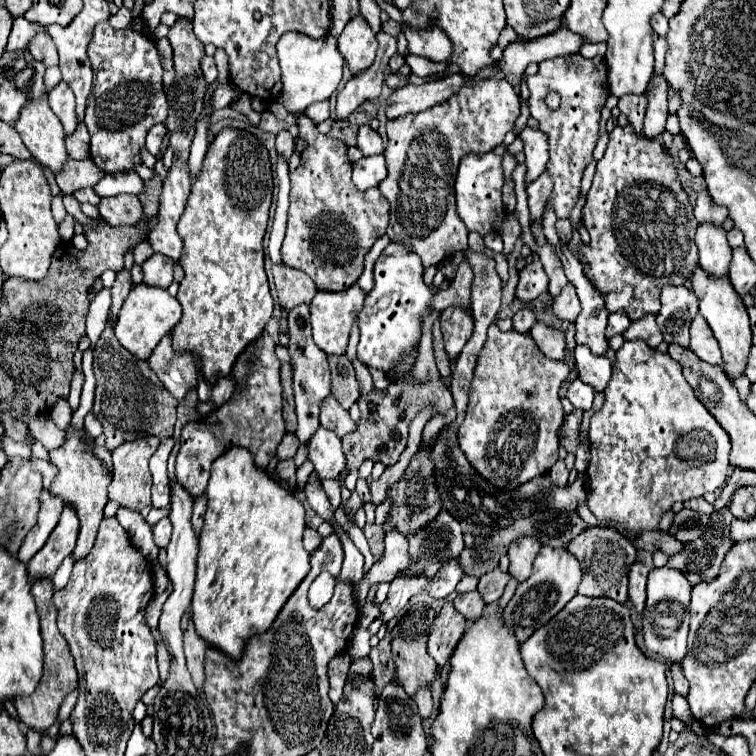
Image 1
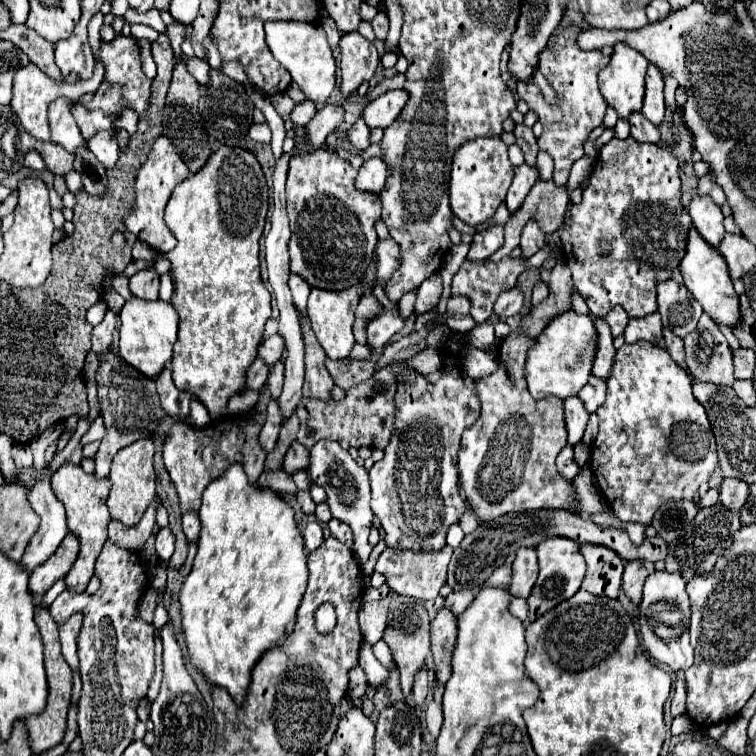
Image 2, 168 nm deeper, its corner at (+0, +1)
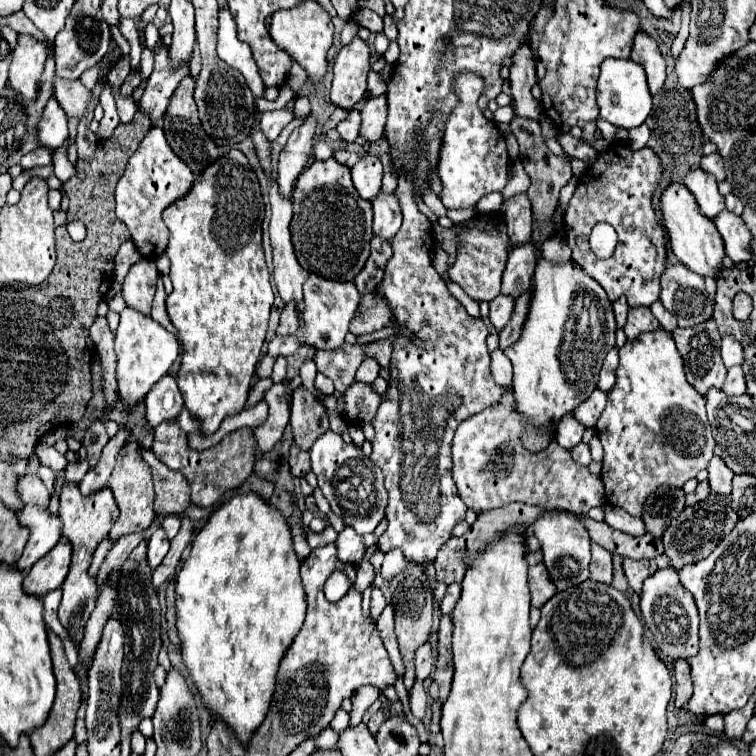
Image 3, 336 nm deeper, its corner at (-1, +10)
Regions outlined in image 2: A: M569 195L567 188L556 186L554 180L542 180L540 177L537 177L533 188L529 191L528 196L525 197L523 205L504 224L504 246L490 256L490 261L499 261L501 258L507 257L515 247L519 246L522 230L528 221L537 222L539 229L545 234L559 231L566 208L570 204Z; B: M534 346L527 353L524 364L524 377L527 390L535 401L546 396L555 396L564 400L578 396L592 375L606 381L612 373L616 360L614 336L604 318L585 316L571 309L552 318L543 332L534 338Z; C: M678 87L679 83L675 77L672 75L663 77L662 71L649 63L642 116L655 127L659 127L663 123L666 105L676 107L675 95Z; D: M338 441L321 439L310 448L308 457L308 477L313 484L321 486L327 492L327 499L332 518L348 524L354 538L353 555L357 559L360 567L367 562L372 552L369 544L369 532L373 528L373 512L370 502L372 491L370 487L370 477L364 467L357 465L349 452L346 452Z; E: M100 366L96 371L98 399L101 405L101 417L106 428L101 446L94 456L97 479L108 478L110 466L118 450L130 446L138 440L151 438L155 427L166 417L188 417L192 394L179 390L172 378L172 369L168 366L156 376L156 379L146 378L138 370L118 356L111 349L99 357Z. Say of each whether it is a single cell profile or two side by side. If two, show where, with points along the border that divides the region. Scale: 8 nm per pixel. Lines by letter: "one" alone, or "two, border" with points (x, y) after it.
A: one
B: two, border (594, 317), (593, 323), (597, 344), (591, 367), (592, 374)
C: two, border (664, 77), (663, 101), (666, 104)
D: one
E: two, border (155, 379), (154, 384), (158, 400), (166, 416)

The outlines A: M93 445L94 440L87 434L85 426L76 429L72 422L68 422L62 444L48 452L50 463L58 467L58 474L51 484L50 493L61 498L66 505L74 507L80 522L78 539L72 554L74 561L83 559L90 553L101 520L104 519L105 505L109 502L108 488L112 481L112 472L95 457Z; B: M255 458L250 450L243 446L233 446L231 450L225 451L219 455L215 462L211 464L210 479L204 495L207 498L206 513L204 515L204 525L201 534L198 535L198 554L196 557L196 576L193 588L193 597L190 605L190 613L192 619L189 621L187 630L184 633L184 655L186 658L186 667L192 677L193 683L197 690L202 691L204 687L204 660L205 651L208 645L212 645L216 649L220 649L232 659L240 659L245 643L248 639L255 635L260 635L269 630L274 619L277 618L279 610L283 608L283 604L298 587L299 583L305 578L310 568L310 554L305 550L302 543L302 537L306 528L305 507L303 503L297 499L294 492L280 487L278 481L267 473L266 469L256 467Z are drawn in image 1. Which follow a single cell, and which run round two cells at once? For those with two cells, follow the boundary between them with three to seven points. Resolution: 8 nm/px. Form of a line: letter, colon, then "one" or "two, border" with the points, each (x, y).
A: one
B: two, border (192, 619), (196, 632), (208, 644)

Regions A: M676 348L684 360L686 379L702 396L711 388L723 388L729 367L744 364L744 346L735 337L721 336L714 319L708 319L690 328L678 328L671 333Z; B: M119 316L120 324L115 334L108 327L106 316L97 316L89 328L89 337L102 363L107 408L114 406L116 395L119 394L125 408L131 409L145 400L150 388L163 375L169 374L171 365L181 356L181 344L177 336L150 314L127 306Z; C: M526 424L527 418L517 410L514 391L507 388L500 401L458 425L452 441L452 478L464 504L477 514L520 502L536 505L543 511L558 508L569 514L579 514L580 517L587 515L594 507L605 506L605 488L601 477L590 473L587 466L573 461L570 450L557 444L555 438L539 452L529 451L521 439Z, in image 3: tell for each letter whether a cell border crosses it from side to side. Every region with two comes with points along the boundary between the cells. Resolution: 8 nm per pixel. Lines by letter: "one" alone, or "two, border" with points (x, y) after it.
A: two, border (721, 336), (721, 361), (727, 368)
B: two, border (115, 334), (114, 352), (116, 355), (117, 393)
C: one

